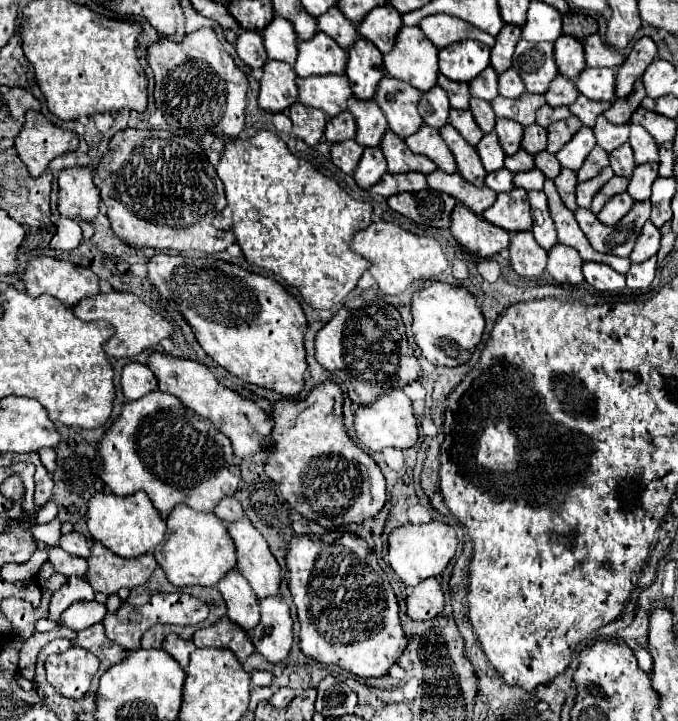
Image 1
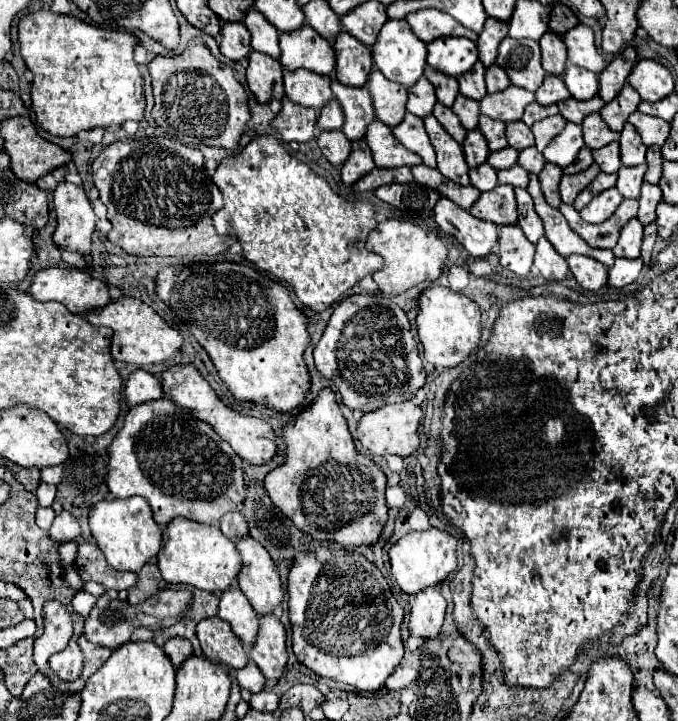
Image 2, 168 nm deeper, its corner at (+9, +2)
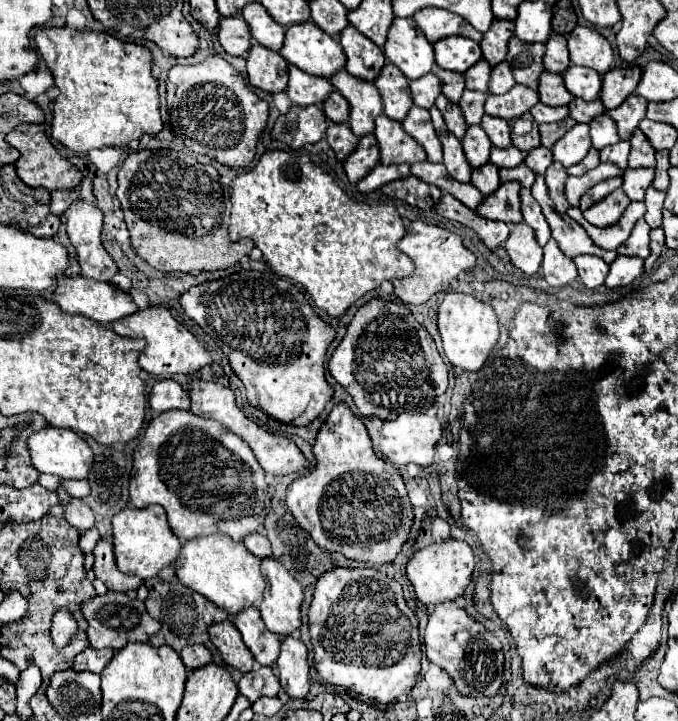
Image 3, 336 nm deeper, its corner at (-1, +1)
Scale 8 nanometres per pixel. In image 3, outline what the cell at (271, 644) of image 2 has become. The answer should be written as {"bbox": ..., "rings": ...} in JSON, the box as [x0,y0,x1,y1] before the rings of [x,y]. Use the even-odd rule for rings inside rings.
{"bbox":[277,638,309,700],"rings":[[[285,638],[281,642],[281,654],[277,658],[279,680],[283,690],[297,700],[307,698],[309,694],[309,662],[307,662],[307,646],[297,638]]]}

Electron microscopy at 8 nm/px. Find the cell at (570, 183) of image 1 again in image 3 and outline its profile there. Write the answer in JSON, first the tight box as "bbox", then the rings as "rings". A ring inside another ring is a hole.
{"bbox":[545,162,569,214],"rings":[[[553,162],[547,172],[545,172],[545,182],[549,186],[549,196],[555,202],[555,210],[559,214],[565,214],[569,204],[565,200],[565,180],[567,180],[567,172],[559,162]]]}

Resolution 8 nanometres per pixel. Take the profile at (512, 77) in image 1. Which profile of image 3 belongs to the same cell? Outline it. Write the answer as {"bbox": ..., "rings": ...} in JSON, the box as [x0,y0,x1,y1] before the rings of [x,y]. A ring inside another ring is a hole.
{"bbox":[489,62,515,94],"rings":[[[499,62],[493,72],[491,72],[491,80],[489,80],[489,94],[505,94],[507,90],[511,90],[515,86],[511,68],[507,66],[507,62]]]}

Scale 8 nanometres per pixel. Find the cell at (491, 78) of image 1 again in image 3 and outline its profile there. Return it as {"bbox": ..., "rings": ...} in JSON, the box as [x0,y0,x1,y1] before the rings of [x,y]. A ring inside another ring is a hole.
{"bbox":[463,60,491,92],"rings":[[[479,60],[473,64],[469,70],[463,72],[465,84],[469,90],[479,90],[479,92],[489,92],[489,76],[491,76],[491,66],[487,60]]]}

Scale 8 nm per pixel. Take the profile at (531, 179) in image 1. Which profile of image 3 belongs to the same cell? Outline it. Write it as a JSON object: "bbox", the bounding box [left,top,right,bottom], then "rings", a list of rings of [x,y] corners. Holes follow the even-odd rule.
{"bbox":[499,164,535,188],"rings":[[[525,164],[515,166],[515,168],[501,168],[501,170],[499,170],[499,178],[501,178],[501,182],[515,180],[515,182],[519,182],[521,186],[527,186],[527,188],[531,188],[533,182],[535,182],[535,174],[533,174]]]}

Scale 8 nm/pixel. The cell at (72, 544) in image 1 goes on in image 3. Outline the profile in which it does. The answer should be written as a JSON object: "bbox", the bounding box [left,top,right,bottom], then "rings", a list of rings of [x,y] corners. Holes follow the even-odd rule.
{"bbox":[63,498,95,532],"rings":[[[73,498],[69,504],[63,504],[63,510],[65,510],[63,518],[67,522],[71,522],[71,526],[75,526],[79,532],[85,532],[85,530],[95,526],[93,512],[91,512],[91,508],[83,500]]]}

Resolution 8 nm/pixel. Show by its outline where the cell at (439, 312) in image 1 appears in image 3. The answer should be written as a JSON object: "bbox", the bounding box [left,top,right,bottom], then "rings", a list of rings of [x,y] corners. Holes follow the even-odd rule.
{"bbox":[439,294,499,372],"rings":[[[445,294],[441,306],[439,306],[439,334],[443,338],[445,356],[453,366],[459,366],[469,372],[477,372],[485,360],[489,358],[489,352],[495,348],[499,340],[499,326],[497,316],[489,304],[483,304],[475,296],[467,294]]]}

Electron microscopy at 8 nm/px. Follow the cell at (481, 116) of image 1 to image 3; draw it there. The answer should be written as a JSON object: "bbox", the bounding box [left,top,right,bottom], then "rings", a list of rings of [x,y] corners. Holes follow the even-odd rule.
{"bbox":[459,90,487,124],"rings":[[[471,90],[463,92],[463,98],[459,100],[459,108],[461,108],[467,124],[479,124],[481,122],[481,116],[485,114],[483,112],[485,98],[487,98],[485,92],[471,92]]]}

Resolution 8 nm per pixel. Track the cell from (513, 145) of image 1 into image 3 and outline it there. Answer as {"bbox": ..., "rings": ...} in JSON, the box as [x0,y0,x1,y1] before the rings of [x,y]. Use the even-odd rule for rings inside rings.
{"bbox":[481,114,511,148],"rings":[[[485,114],[483,120],[481,120],[481,128],[487,132],[487,136],[489,136],[489,140],[493,142],[493,146],[497,146],[497,148],[507,148],[507,146],[511,146],[507,120]]]}

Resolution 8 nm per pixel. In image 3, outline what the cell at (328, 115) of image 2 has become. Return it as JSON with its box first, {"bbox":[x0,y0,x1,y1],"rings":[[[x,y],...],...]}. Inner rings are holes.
{"bbox":[323,90,349,124],"rings":[[[333,90],[329,94],[329,98],[323,102],[323,112],[325,116],[335,122],[335,124],[341,124],[341,122],[347,122],[347,114],[349,114],[349,106],[347,106],[347,100],[337,92]]]}

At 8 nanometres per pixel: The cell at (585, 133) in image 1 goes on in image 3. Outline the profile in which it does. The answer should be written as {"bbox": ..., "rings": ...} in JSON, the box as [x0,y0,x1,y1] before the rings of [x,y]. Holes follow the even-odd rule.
{"bbox":[553,124,591,168],"rings":[[[577,124],[571,128],[561,140],[555,142],[553,146],[553,158],[561,162],[565,168],[579,164],[591,148],[589,140],[589,126],[587,124]]]}

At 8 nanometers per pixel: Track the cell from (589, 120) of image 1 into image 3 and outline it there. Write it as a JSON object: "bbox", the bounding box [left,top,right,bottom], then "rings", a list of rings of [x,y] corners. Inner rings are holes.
{"bbox":[569,98,605,122],"rings":[[[573,98],[569,102],[569,116],[575,120],[575,122],[591,122],[595,116],[603,114],[605,112],[605,106],[599,102],[599,100],[593,100],[593,102],[585,102],[581,98]]]}

